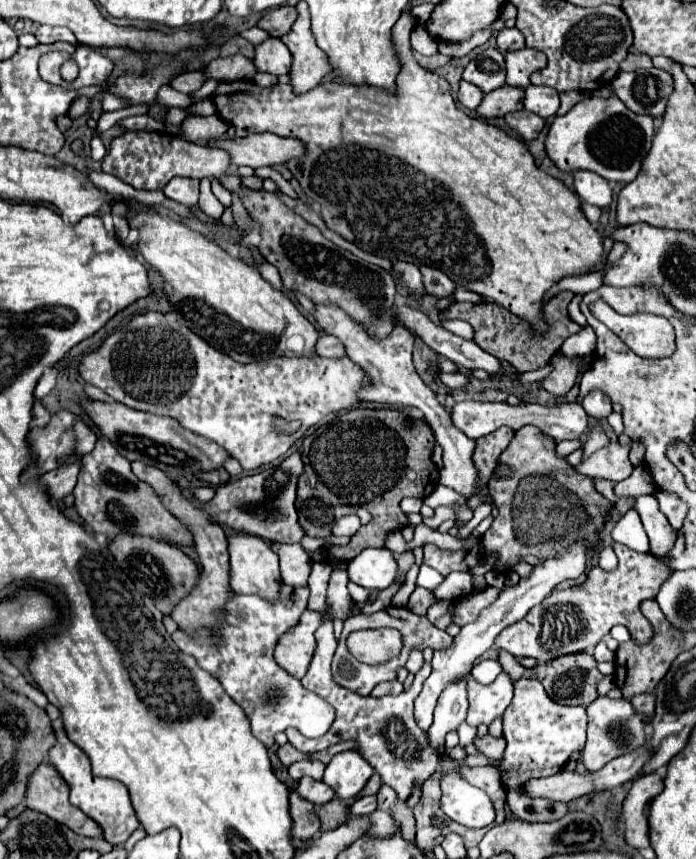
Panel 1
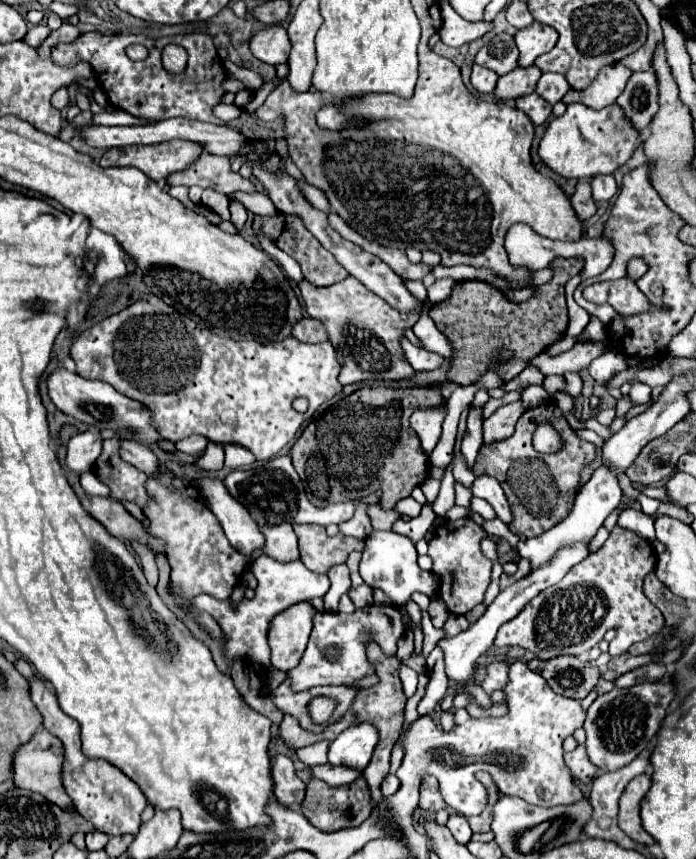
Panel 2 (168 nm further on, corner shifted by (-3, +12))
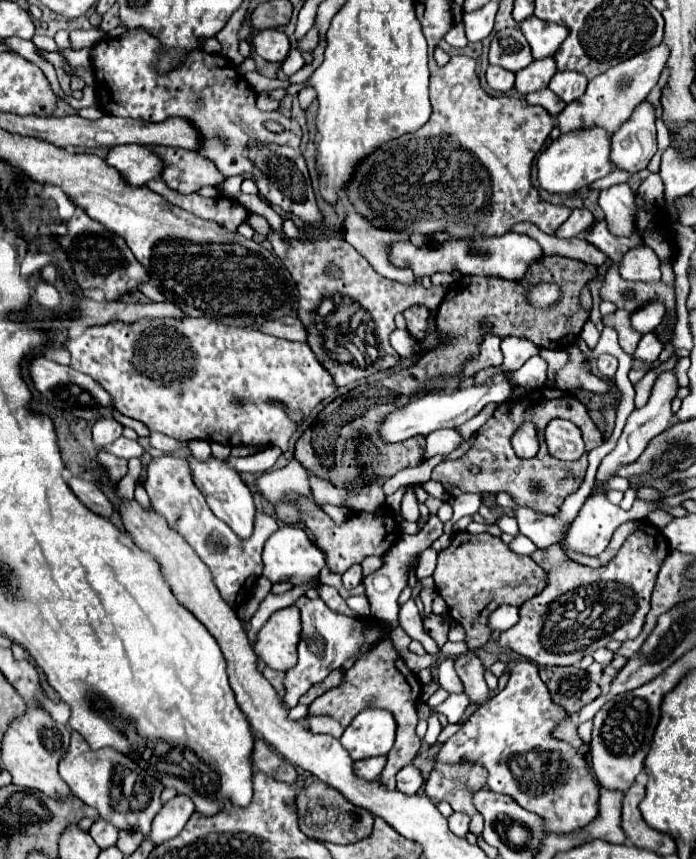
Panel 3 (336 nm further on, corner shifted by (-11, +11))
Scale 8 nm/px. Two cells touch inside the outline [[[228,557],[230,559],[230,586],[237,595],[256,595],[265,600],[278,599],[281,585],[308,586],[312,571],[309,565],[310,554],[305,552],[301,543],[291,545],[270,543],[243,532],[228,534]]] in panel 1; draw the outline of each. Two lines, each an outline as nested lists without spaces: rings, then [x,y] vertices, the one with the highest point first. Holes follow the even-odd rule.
[[[243,532],[228,534],[228,557],[230,559],[230,586],[237,595],[256,595],[265,600],[278,599],[282,581],[280,562],[270,548],[270,542]]]
[[[270,543],[270,548],[279,558],[282,584],[291,587],[308,586],[312,571],[312,566],[309,565],[310,554],[301,546],[301,543]]]

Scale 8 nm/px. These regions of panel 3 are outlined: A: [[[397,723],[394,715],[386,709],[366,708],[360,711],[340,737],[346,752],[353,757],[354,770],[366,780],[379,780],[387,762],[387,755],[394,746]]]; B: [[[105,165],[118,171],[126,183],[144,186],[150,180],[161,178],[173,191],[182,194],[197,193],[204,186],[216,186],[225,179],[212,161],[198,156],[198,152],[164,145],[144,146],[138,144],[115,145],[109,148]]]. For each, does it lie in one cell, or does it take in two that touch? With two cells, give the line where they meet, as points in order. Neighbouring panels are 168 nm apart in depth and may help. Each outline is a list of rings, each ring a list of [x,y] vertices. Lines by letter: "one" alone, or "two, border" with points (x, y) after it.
A: two, border (386, 756), (384, 754), (377, 754), (354, 762)
B: two, border (149, 146), (148, 148), (161, 164), (159, 177)

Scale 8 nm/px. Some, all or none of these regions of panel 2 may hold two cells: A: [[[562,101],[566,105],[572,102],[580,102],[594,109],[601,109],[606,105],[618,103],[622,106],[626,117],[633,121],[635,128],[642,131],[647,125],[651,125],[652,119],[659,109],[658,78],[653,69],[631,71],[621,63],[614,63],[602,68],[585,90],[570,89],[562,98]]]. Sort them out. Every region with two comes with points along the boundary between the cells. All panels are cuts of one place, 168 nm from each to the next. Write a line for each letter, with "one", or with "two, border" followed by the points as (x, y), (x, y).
A: two, border (631, 71), (625, 81), (625, 85), (615, 100), (616, 102)

